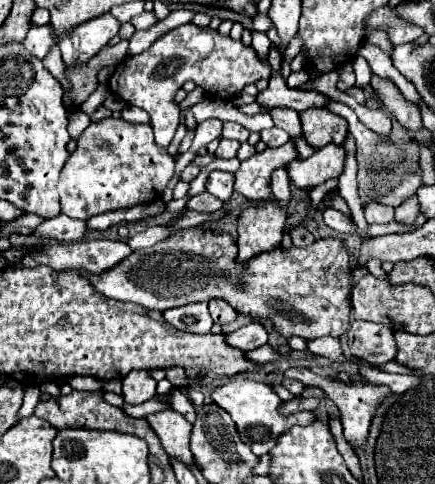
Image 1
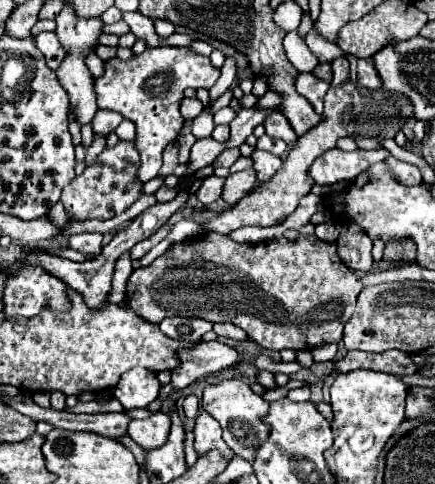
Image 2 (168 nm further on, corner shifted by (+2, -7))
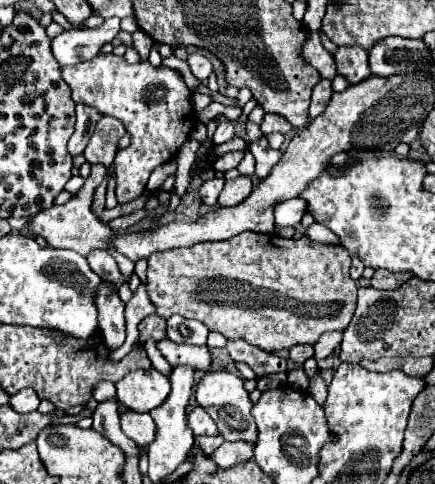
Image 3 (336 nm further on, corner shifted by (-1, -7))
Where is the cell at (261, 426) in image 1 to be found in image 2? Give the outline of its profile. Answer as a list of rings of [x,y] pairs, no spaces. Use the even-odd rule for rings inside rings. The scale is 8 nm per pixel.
[[[225,379],[221,383],[207,385],[203,391],[201,403],[203,403],[203,409],[221,423],[223,439],[233,449],[233,453],[253,463],[257,449],[267,441],[271,433],[271,427],[263,421],[263,417],[269,411],[269,401],[265,401],[261,395],[255,395],[251,387],[239,379]]]

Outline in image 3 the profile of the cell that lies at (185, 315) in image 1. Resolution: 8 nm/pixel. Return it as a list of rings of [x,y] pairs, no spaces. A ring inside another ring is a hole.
[[[172,315],[166,319],[166,337],[174,343],[188,343],[188,345],[206,345],[208,327],[204,323],[184,319],[180,315]]]

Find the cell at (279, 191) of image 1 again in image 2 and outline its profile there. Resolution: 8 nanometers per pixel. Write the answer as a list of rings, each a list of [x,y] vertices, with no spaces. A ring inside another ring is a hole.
[[[255,149],[255,153],[253,153],[253,169],[257,171],[259,183],[267,183],[279,171],[281,165],[283,165],[283,161],[279,157],[275,157],[275,155],[267,153],[267,151]]]

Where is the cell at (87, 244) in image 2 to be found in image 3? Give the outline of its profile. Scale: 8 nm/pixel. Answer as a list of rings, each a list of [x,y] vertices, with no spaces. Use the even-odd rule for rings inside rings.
[[[92,251],[88,255],[88,263],[90,263],[90,269],[98,271],[98,275],[102,275],[104,281],[114,285],[114,289],[118,289],[118,287],[122,287],[124,283],[130,281],[130,277],[124,277],[120,273],[116,259],[106,251]]]

